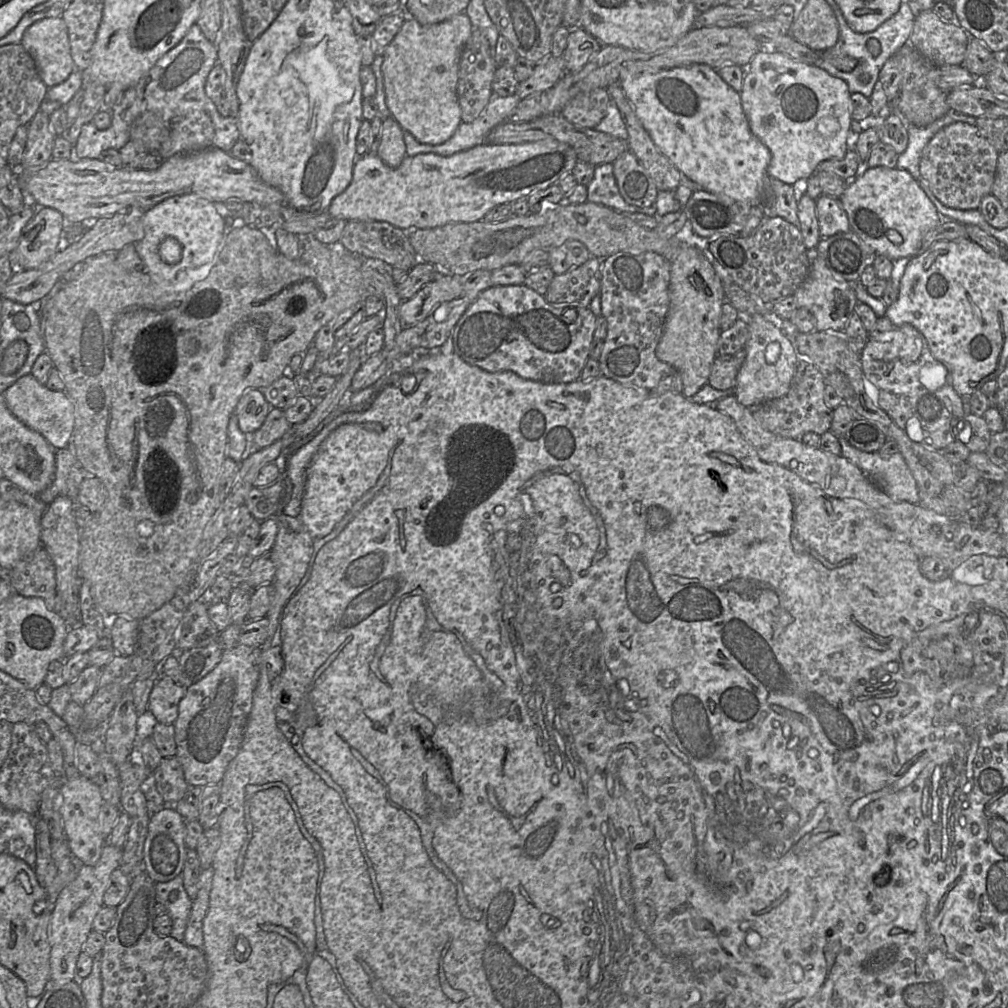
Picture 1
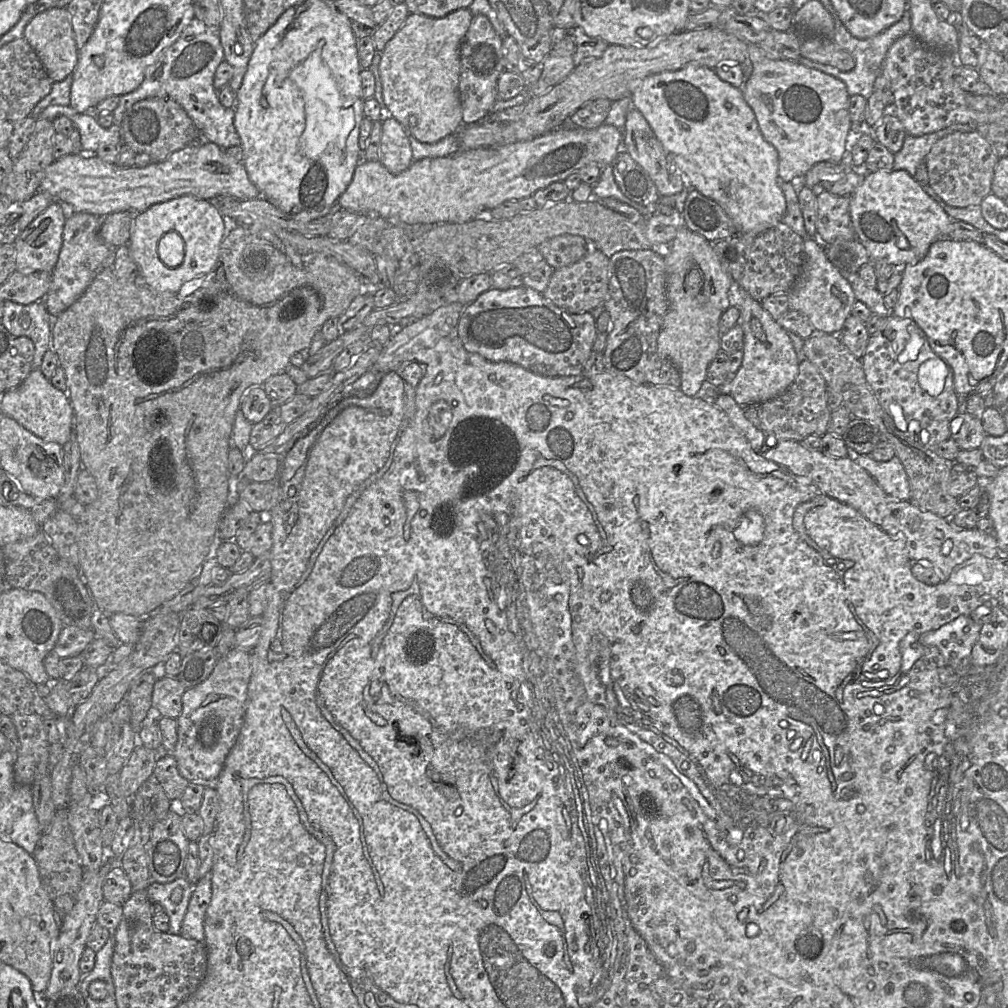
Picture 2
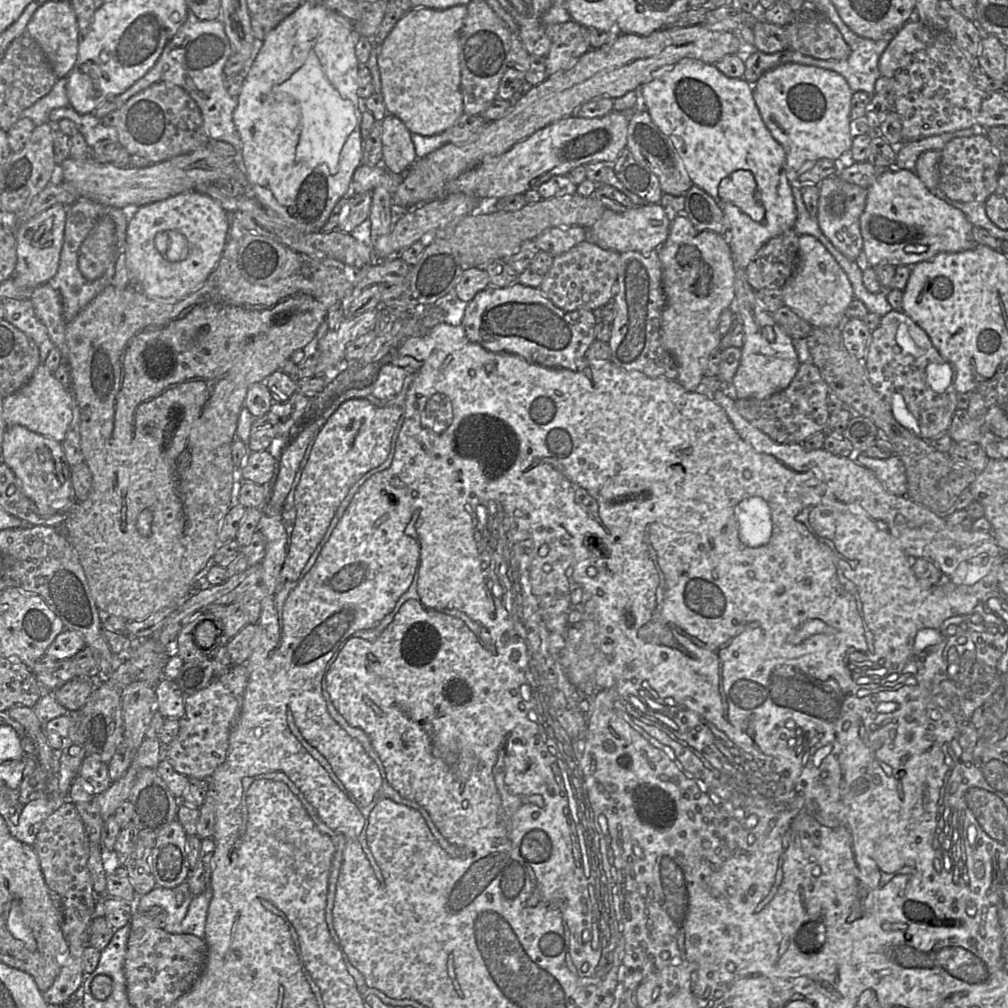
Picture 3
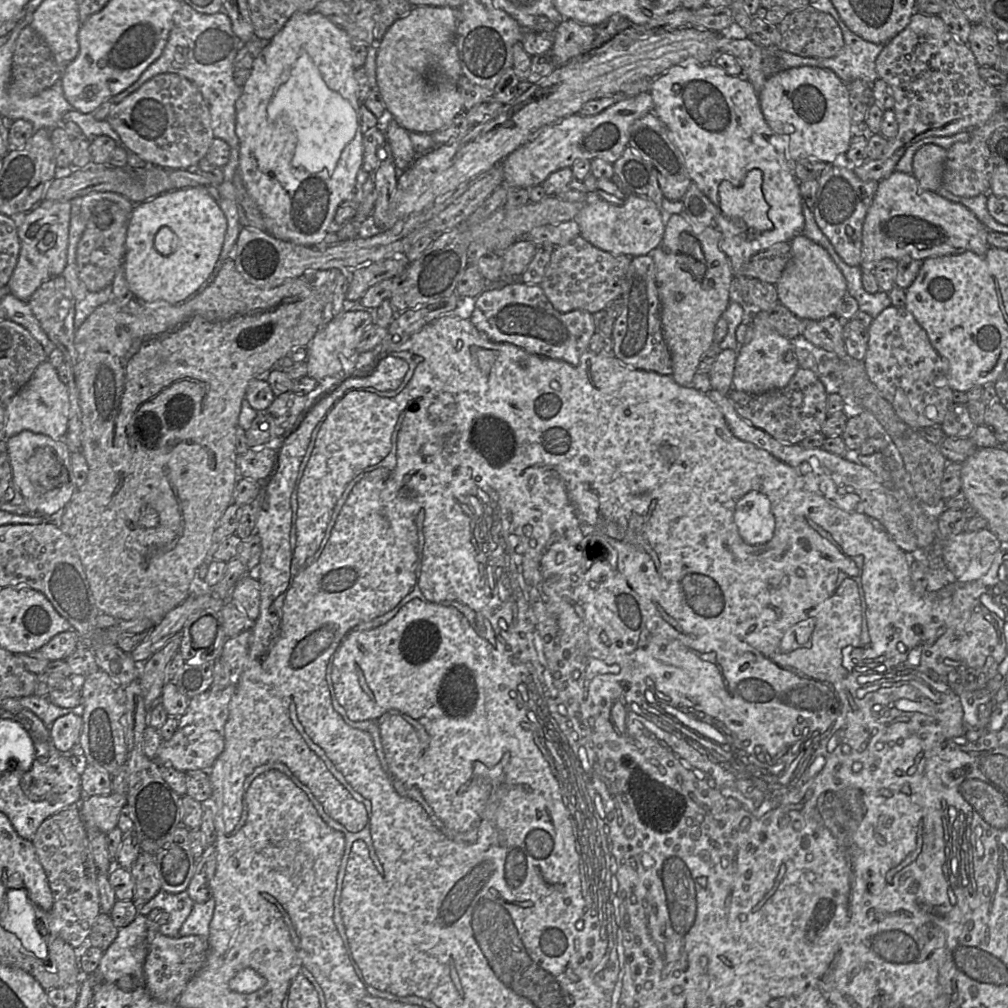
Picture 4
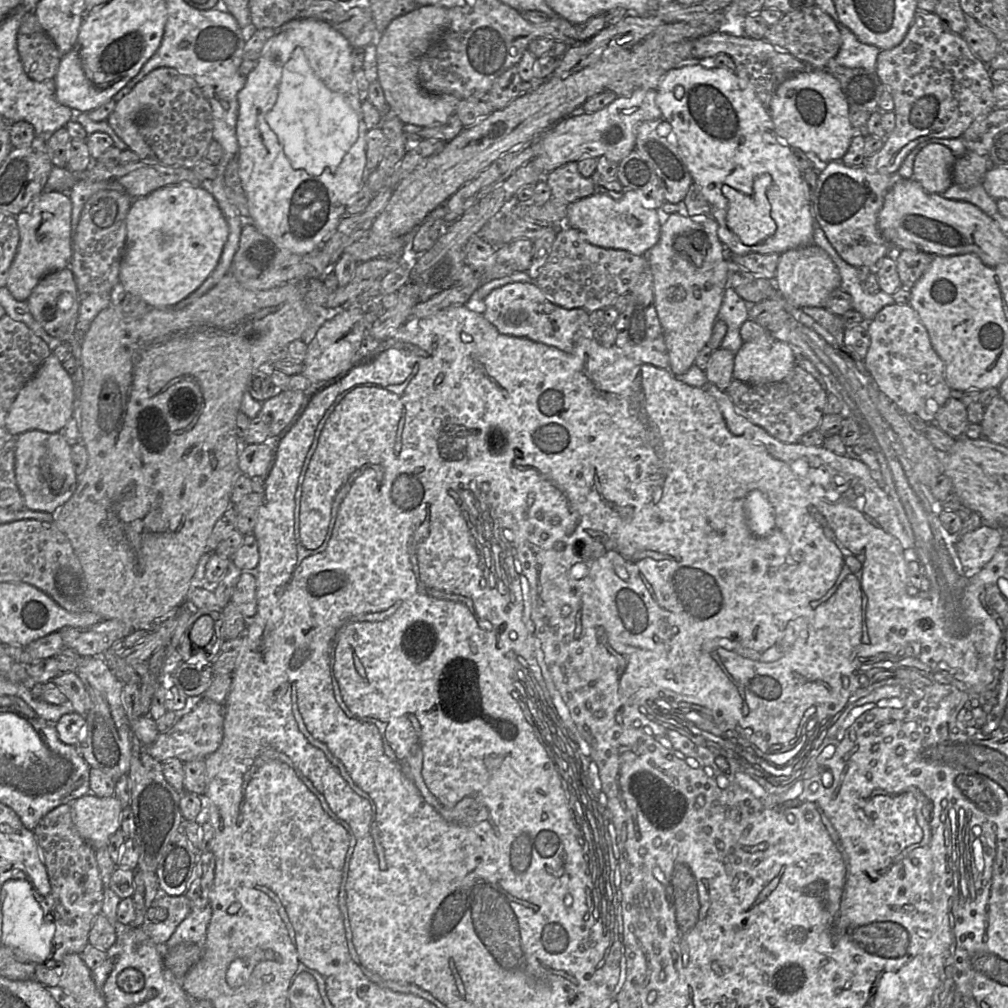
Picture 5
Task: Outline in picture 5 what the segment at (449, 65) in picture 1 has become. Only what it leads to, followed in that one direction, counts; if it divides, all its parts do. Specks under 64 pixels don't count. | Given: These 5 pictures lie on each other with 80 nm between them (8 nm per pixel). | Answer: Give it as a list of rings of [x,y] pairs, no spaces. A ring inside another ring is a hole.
[[[417,6],[411,12],[392,20],[384,32],[376,39],[377,81],[385,96],[387,108],[391,110],[407,128],[431,127],[444,123],[455,114],[459,99],[450,94],[431,94],[424,91],[418,81],[418,67],[422,56],[441,35],[447,23],[448,11],[440,6]]]

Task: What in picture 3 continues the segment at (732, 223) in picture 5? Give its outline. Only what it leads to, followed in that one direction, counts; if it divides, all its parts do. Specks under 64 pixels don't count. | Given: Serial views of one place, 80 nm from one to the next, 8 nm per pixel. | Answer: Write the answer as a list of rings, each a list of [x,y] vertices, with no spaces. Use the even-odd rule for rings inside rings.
[[[738,170],[723,178],[718,186],[721,200],[736,206],[755,222],[765,218],[765,208],[755,197],[756,182],[754,175],[747,170]]]

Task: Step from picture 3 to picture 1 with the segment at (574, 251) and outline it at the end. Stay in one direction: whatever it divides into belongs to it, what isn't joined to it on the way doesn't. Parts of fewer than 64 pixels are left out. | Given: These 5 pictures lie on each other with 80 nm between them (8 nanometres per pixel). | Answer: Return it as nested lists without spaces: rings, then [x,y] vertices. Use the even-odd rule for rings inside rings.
[[[593,256],[582,265],[569,271],[554,275],[544,299],[556,307],[589,307],[591,300],[600,293],[602,260]]]

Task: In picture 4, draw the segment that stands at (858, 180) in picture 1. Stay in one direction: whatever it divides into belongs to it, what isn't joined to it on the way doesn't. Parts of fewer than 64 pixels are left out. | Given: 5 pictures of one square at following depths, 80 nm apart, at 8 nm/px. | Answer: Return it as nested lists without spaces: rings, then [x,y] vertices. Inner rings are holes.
[[[895,170],[887,178],[879,181],[873,202],[866,214],[862,234],[862,274],[873,272],[883,259],[899,261],[905,256],[916,260],[932,257],[961,254],[971,251],[985,255],[991,248],[987,241],[989,230],[975,214],[962,204],[948,201],[936,192],[923,189],[912,174]]]

